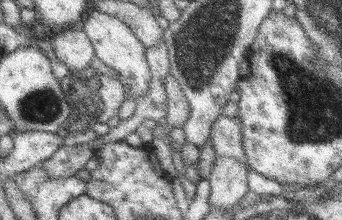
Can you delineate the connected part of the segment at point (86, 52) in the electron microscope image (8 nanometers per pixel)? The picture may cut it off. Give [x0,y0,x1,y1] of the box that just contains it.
[49,28,93,71]

